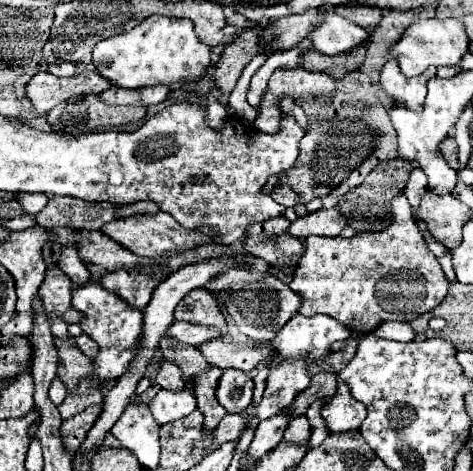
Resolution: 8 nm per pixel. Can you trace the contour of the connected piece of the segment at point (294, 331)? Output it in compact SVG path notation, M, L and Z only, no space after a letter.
M297 313L289 323L285 323L281 327L281 331L277 333L277 337L271 339L275 353L269 363L271 369L269 369L269 377L267 377L267 387L265 387L261 403L255 407L255 415L259 419L269 419L269 417L281 413L281 409L285 409L293 401L293 397L297 397L303 389L309 387L309 381L311 381L311 373L307 369L309 363L317 363L317 361L323 361L325 357L329 357L329 353L331 353L329 347L337 339L347 339L347 337L349 337L349 329L329 315L305 317L305 315Z

